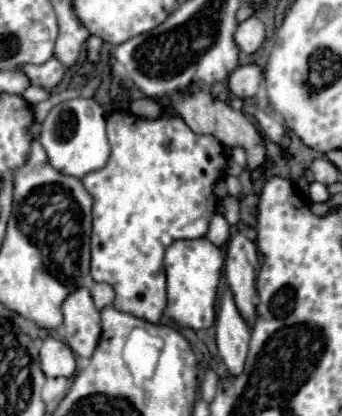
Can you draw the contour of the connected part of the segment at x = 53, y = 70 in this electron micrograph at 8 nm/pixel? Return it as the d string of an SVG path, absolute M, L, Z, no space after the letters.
M51 57L43 65L21 65L17 69L23 71L29 77L31 83L41 85L47 91L51 91L63 79L63 75L65 75L65 67L55 57Z

